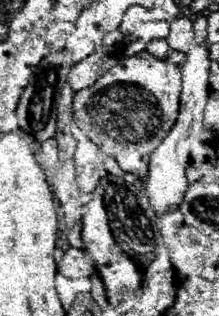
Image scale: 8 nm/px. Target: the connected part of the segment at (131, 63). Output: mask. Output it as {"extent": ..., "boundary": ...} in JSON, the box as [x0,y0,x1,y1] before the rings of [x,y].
{"extent":[74,51,180,179],"boundary":[[[140,51],[112,65],[92,87],[76,91],[74,115],[88,123],[90,139],[104,155],[112,157],[122,171],[140,179],[148,175],[150,151],[176,121],[178,97],[180,67]]]}

